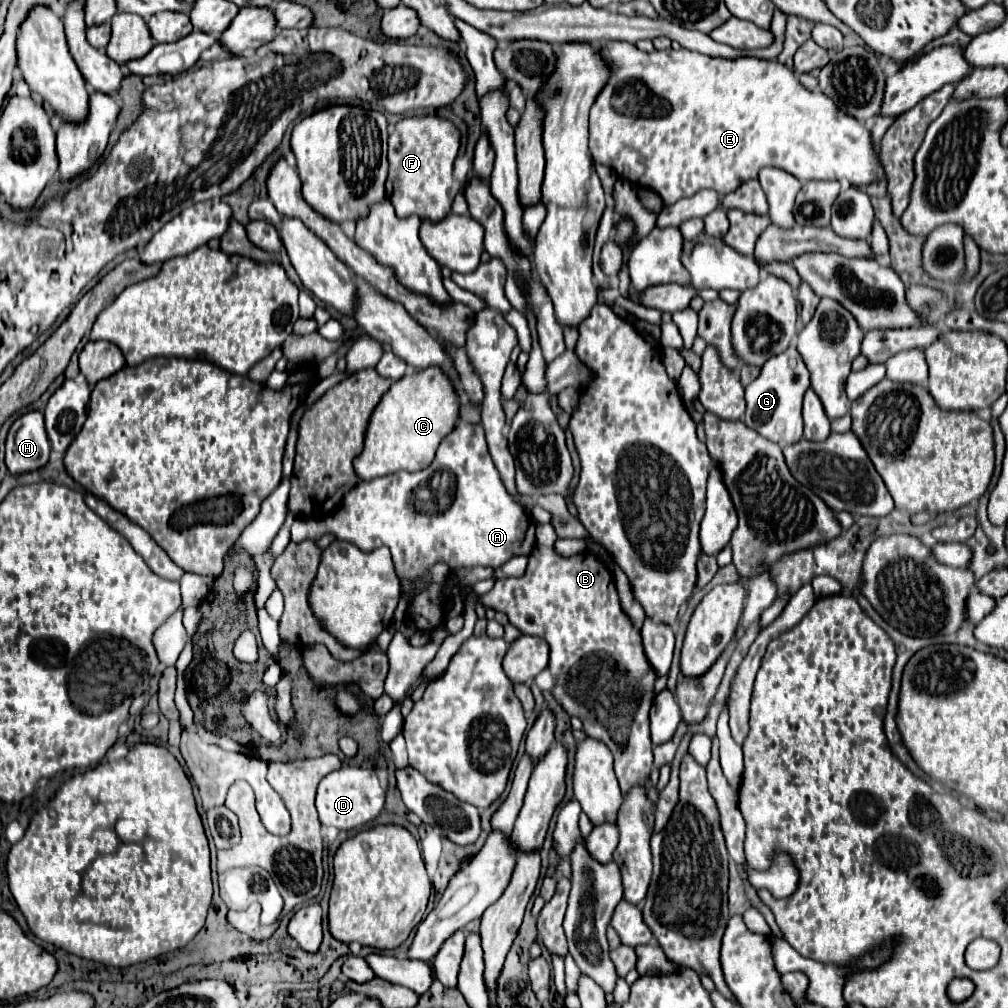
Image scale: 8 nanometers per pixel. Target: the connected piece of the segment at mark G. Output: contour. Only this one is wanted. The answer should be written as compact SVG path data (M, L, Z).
M792 344L780 356L772 356L772 360L768 360L762 366L760 376L746 388L746 414L744 414L746 426L780 446L790 446L800 442L802 440L802 396L808 390L808 386L810 386L808 368L804 360L800 360L800 354Z

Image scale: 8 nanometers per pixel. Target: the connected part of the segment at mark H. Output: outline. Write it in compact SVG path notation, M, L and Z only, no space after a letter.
M28 412L20 416L6 438L6 466L10 474L40 470L48 464L50 444L44 430L42 412Z

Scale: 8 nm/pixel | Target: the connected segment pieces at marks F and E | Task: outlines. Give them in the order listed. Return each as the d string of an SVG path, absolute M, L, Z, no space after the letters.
M412 116L400 120L388 138L388 180L386 196L398 218L416 214L420 220L440 222L450 214L458 184L452 178L452 164L460 148L458 128L438 116Z
M606 42L604 44L604 56L608 62L614 66L614 72L608 80L608 86L604 86L604 92L596 98L596 104L590 110L590 154L596 164L612 168L620 178L630 180L634 186L650 188L654 190L664 204L674 204L680 198L694 196L702 188L712 188L720 194L730 194L738 186L742 186L748 180L758 178L758 172L764 166L774 166L780 170L786 170L788 174L796 176L800 182L810 182L810 180L848 180L850 184L870 184L876 180L876 164L878 164L878 152L872 146L870 130L852 120L852 116L842 114L836 104L822 92L810 92L804 88L794 72L780 64L778 60L758 60L754 56L740 56L740 58L718 58L718 56L706 56L688 48L680 50L654 50L650 54L640 52L634 44L624 44L624 42Z

